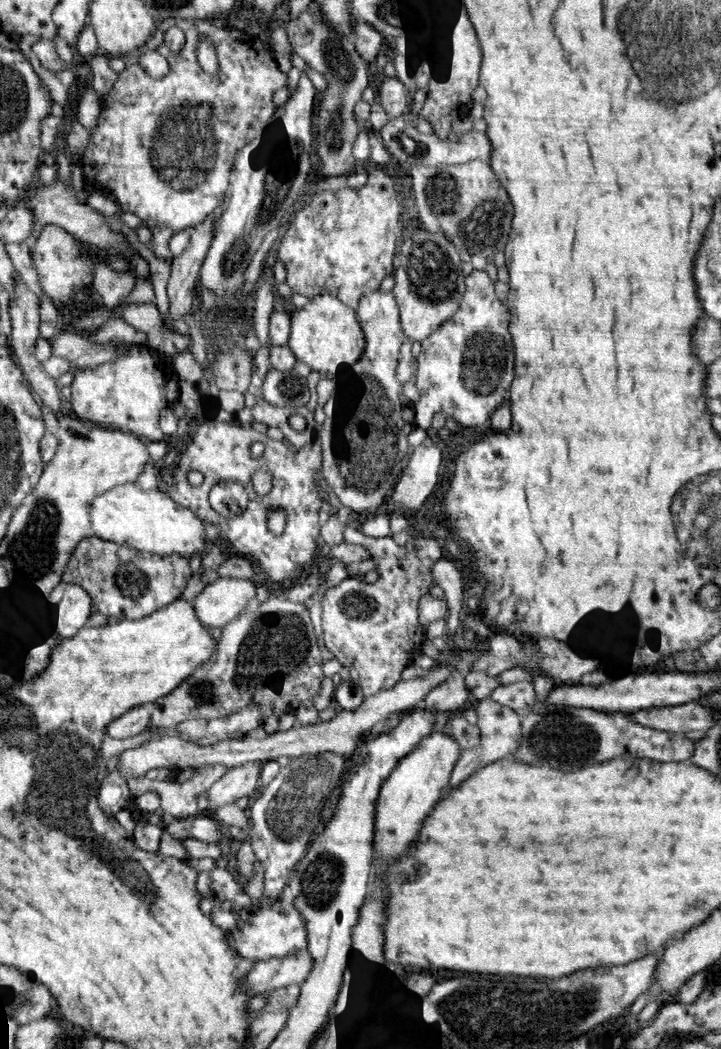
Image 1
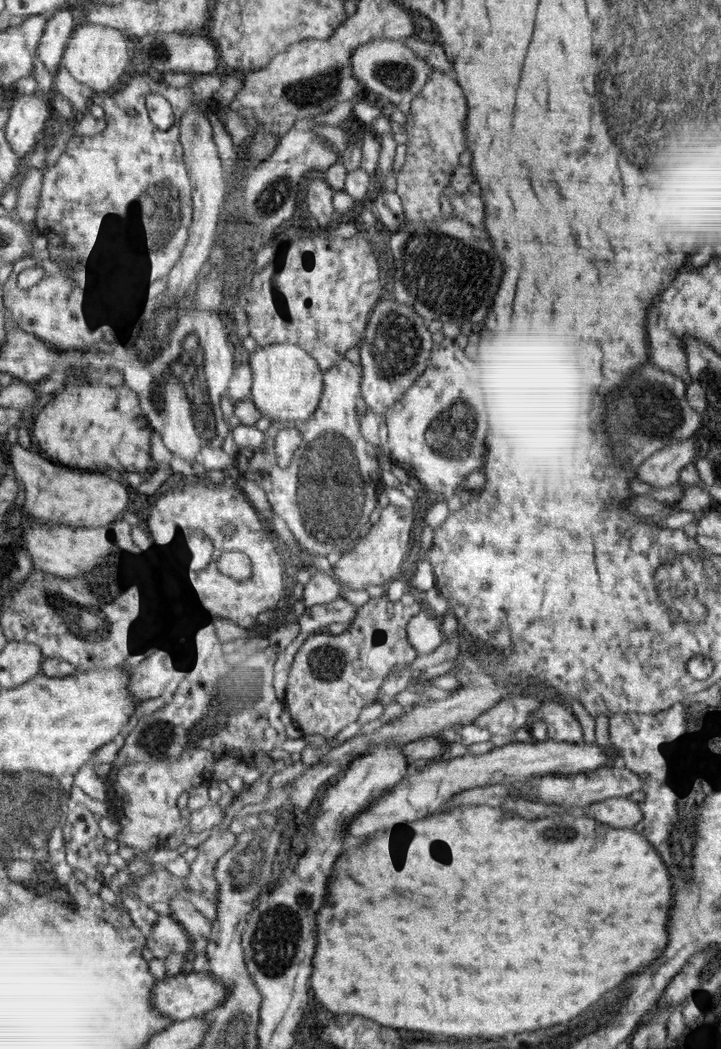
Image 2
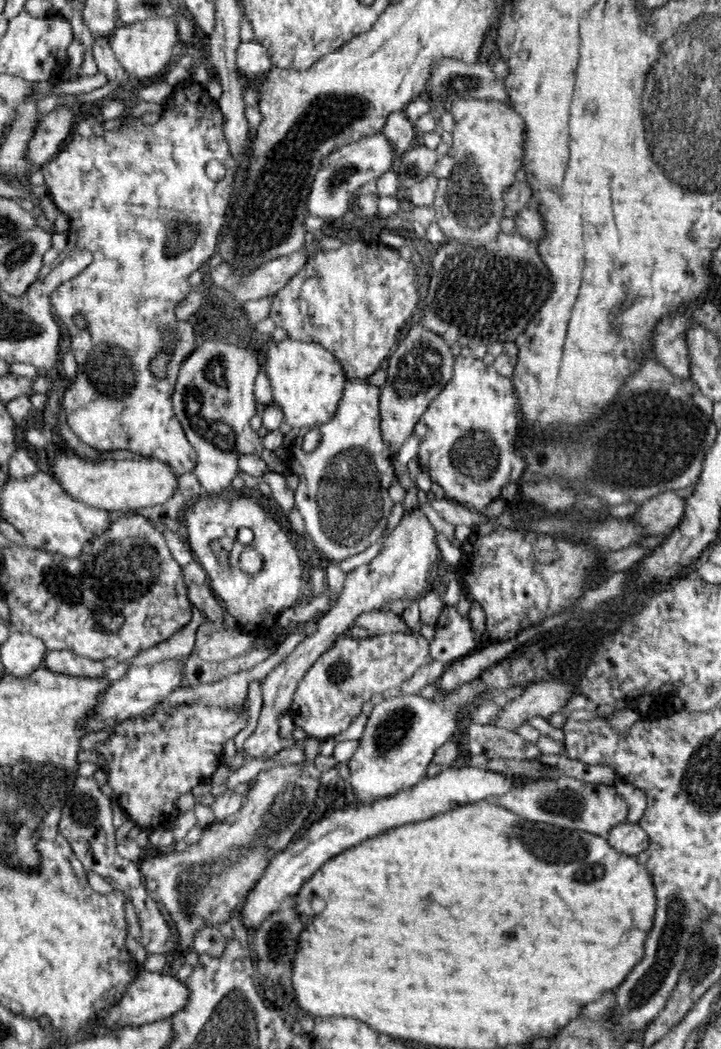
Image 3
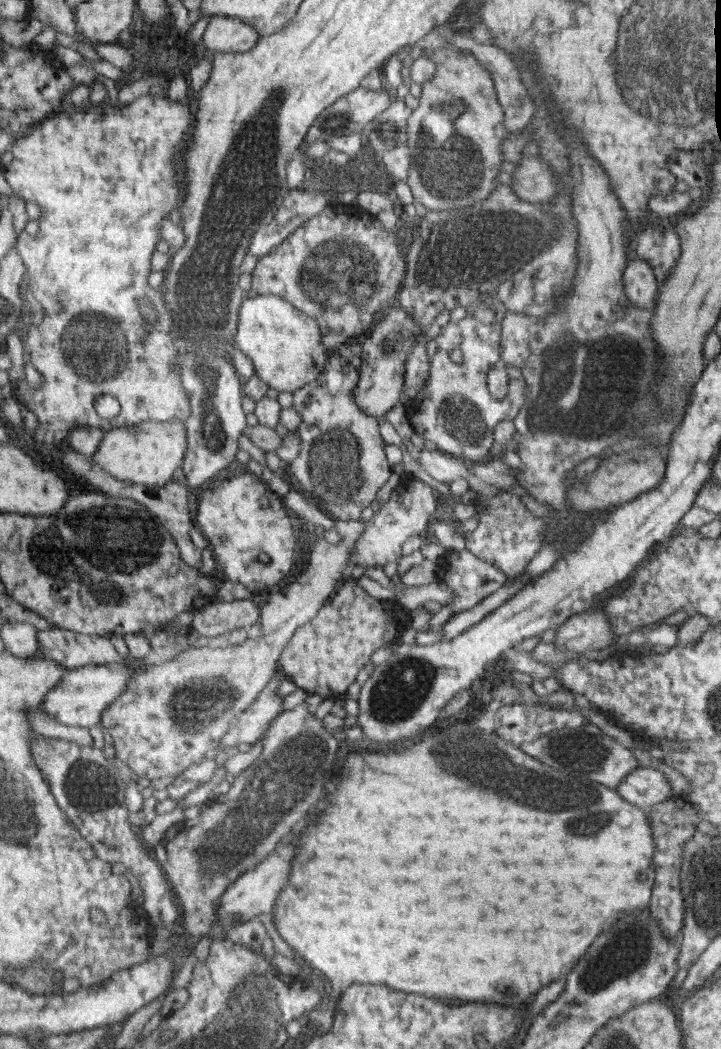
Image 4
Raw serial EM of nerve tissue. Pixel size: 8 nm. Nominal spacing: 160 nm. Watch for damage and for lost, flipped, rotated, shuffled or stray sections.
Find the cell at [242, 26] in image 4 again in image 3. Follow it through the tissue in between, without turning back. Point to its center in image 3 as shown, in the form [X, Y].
[252, 59]

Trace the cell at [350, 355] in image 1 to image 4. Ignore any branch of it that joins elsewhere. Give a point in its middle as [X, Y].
[286, 347]

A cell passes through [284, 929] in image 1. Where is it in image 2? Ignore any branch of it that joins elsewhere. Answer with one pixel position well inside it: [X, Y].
[191, 996]

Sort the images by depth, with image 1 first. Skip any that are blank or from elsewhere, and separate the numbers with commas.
1, 2, 3, 4

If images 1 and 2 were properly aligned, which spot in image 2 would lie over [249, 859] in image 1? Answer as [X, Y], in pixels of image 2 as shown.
[200, 910]

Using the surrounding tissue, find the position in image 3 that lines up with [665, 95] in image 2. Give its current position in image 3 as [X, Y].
[706, 117]

